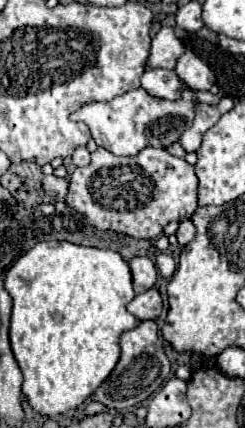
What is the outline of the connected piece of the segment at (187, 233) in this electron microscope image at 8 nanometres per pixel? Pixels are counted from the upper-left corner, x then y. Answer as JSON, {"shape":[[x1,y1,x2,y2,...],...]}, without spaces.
{"shape":[[191,221,179,223,179,229,177,229,177,241,179,241,179,245,187,245,193,237,195,237,195,225]]}

